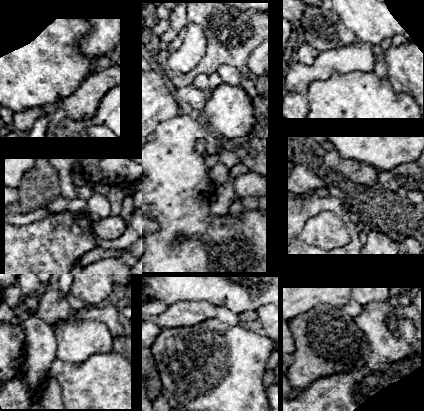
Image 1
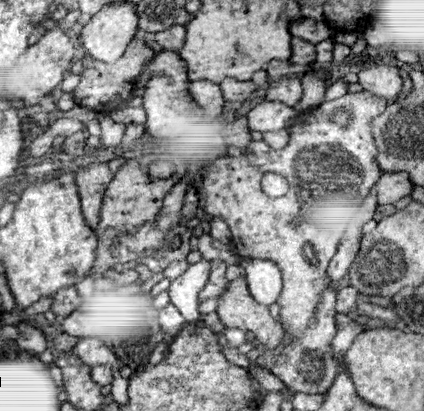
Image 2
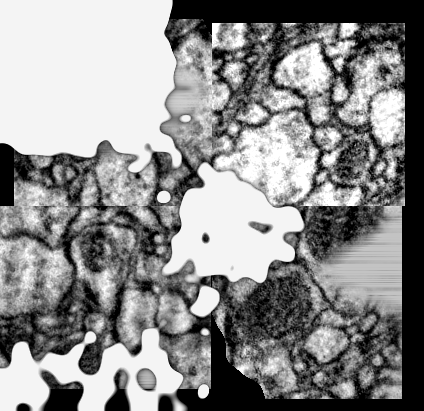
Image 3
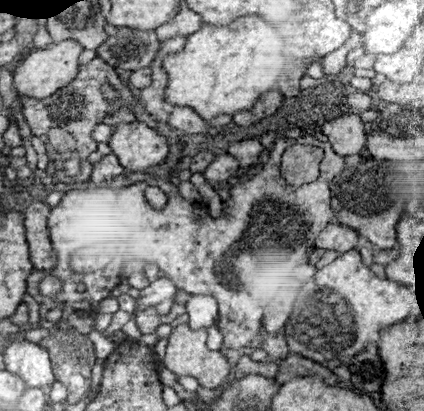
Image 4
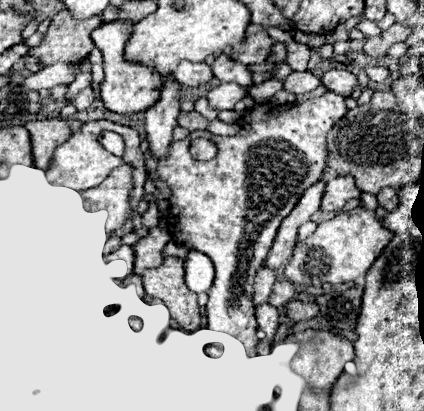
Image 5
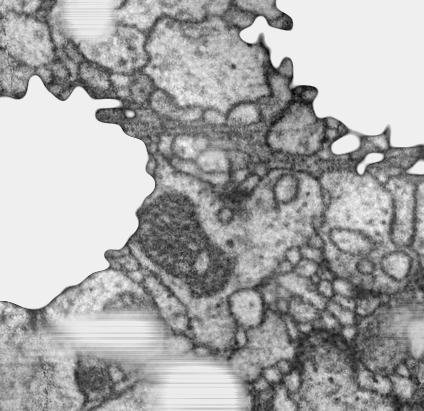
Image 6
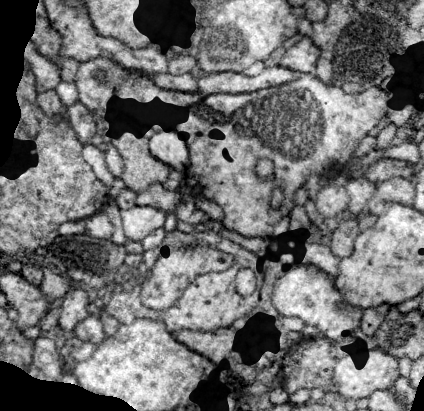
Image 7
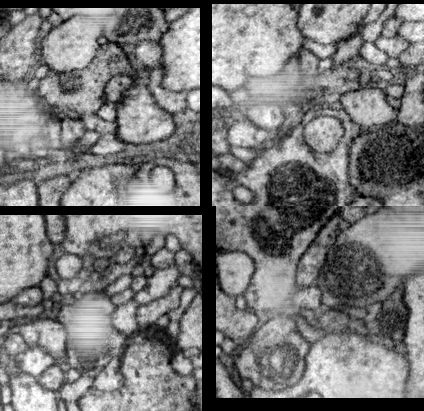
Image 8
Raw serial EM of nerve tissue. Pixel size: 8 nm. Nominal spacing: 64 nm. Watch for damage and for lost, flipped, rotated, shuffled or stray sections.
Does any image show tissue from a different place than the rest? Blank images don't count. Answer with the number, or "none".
none

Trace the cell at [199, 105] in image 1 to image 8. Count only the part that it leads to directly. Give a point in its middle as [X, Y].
[107, 144]

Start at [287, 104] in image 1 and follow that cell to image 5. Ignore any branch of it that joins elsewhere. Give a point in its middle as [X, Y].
[190, 75]

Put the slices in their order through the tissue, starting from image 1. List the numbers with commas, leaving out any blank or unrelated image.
1, 4, 6, 8, 3, 2, 7, 5

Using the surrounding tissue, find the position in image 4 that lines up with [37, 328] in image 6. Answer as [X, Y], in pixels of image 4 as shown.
[414, 313]

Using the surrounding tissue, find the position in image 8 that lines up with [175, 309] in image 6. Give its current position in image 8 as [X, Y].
[305, 263]

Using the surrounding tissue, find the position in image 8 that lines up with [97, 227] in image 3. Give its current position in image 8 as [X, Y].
[266, 385]

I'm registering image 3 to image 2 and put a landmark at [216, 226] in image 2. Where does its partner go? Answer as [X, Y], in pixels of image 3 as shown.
[41, 181]

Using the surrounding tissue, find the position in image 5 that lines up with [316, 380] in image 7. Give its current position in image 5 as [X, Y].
[55, 34]

